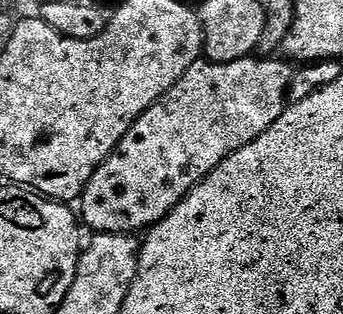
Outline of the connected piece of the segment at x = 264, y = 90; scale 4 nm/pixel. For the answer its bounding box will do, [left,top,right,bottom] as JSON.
[78,58,294,234]

